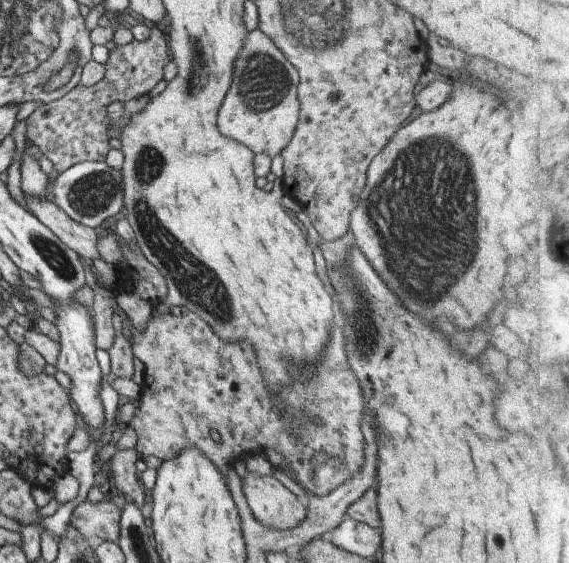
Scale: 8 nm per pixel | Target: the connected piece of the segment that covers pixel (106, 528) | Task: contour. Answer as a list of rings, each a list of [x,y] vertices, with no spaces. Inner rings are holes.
[[[110,501],[79,503],[71,514],[71,525],[77,527],[85,541],[99,537],[103,541],[117,542],[122,508]]]

